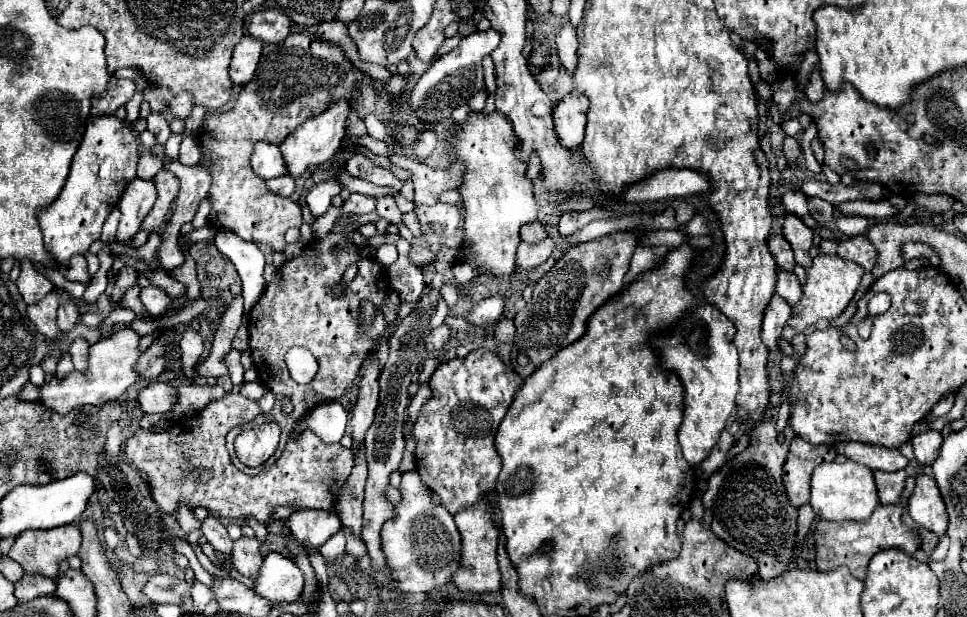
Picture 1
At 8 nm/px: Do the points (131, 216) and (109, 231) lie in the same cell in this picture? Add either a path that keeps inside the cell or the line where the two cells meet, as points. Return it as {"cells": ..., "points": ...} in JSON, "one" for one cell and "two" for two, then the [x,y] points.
{"cells":"two","points":[[115,241],[118,226],[121,220],[121,212],[118,208],[118,205]]}

